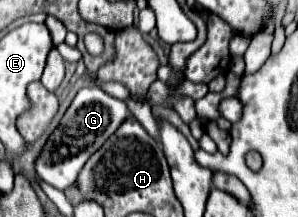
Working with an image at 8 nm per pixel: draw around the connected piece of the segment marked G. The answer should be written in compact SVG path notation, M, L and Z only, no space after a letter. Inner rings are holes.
M98 86L82 88L72 100L70 108L66 110L58 130L54 130L54 134L48 138L42 156L36 160L38 176L50 186L58 190L66 190L76 182L82 164L86 164L86 160L116 132L116 128L128 116L130 116L130 110L126 102L106 94Z

